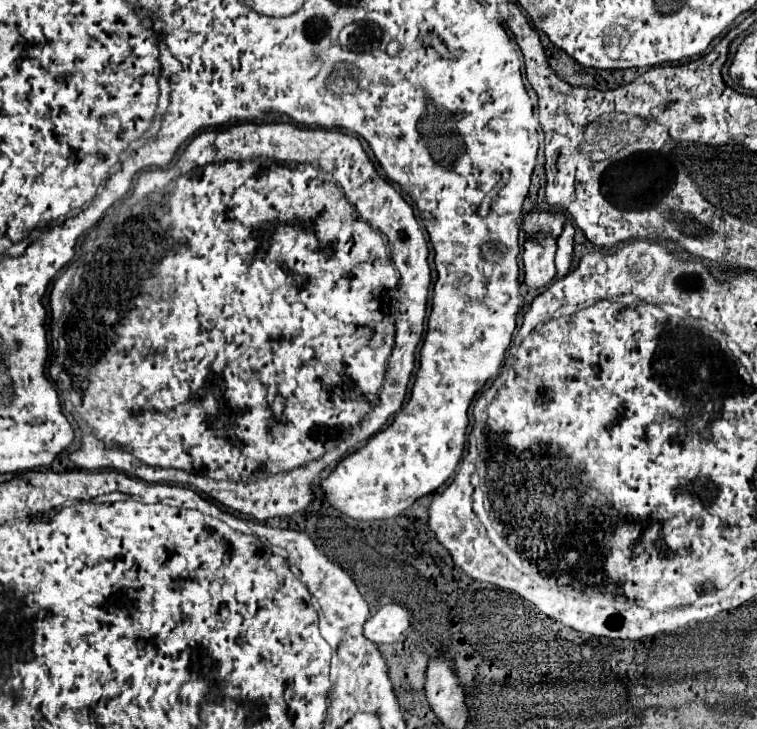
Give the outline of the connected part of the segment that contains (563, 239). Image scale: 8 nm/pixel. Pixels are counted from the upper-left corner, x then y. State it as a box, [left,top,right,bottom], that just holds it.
[556,222,574,278]

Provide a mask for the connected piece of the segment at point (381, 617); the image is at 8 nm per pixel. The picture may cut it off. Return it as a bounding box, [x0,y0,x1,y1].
[364,604,410,644]

